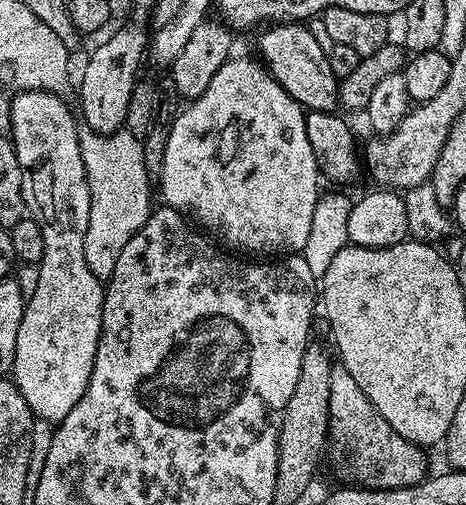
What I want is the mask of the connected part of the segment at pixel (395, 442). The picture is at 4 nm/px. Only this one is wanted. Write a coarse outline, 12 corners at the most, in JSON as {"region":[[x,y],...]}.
{"region":[[342,366],[330,448],[351,483],[409,488],[429,471]]}

